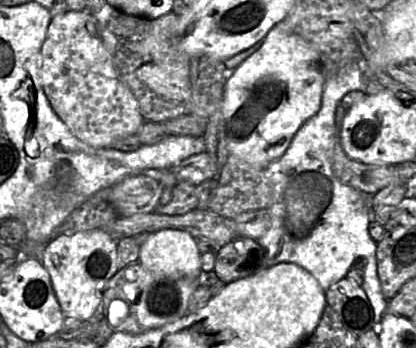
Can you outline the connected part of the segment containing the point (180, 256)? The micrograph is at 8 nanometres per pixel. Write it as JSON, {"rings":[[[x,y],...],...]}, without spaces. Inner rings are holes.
{"rings":[[[177,229],[149,233],[140,245],[138,261],[155,273],[171,278],[197,279],[202,271],[195,238]]]}

